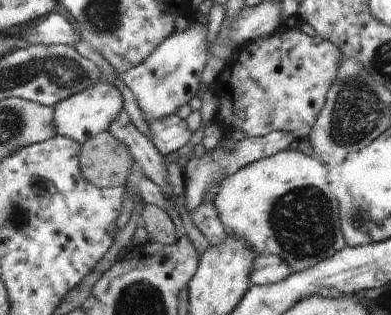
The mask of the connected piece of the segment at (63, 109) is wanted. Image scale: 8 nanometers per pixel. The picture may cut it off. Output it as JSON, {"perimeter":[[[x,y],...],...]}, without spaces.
{"perimeter":[[[105,80],[95,83],[95,85],[87,87],[85,91],[69,96],[55,106],[55,113],[53,113],[55,136],[63,135],[63,137],[68,137],[81,144],[85,143],[98,133],[107,131],[109,125],[112,125],[113,121],[119,117],[121,109],[123,109],[123,97],[119,89]]]}

